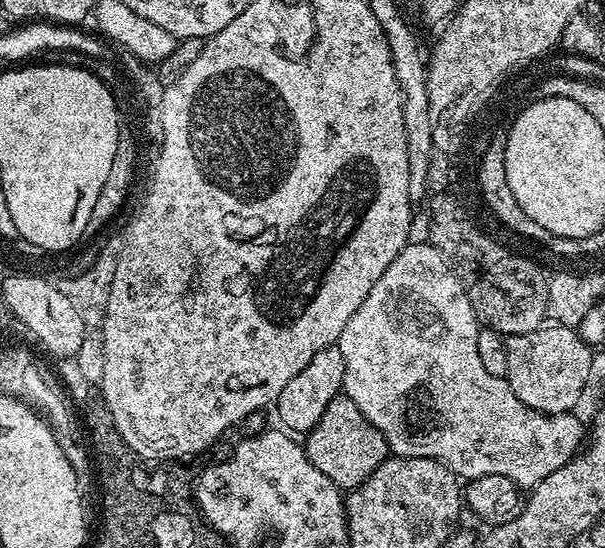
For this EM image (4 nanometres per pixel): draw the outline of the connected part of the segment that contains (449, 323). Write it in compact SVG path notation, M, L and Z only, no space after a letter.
M410 243L406 245L399 255L379 275L379 283L371 287L367 299L359 303L359 311L347 319L347 327L343 327L339 348L343 351L343 363L345 364L345 384L343 386L344 396L349 397L359 407L362 415L375 426L387 439L390 450L398 457L426 457L442 461L452 473L456 473L458 478L472 479L483 475L507 475L518 487L532 487L547 479L551 471L559 471L572 457L577 456L587 437L587 425L579 418L573 417L572 412L568 413L540 413L538 409L527 407L511 391L508 380L505 377L493 377L487 367L483 367L483 359L479 355L479 343L477 335L479 332L479 322L477 313L473 310L473 304L469 302L469 294L465 292L461 278L455 272L454 266L442 255L434 245L424 243L416 245Z

